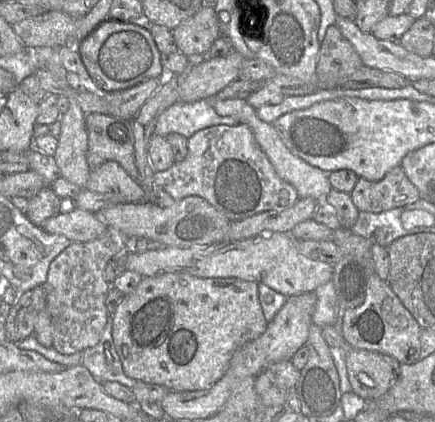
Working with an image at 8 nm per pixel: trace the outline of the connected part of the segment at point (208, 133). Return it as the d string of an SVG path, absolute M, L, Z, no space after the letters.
M242 123L212 126L196 132L188 139L188 151L183 161L175 162L167 170L155 172L151 203L171 205L188 196L205 199L230 221L242 220L264 211L286 209L300 198L296 189L278 176L250 127Z

